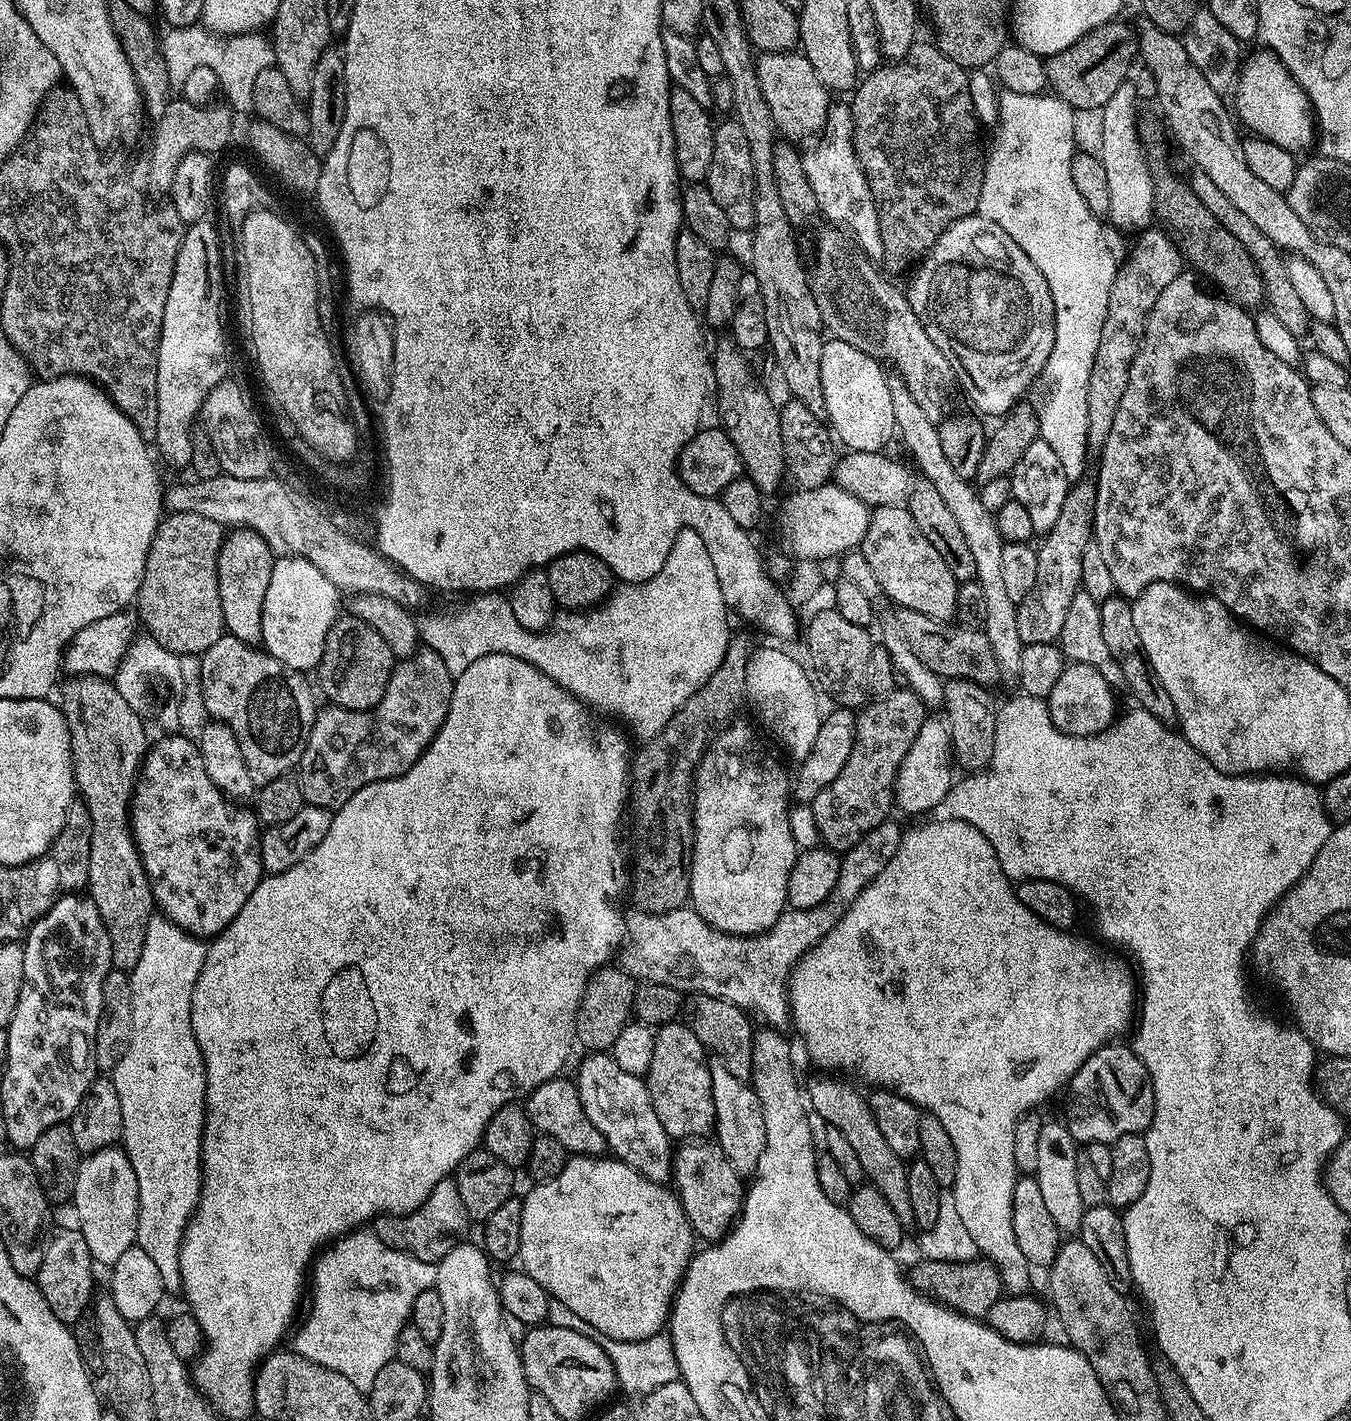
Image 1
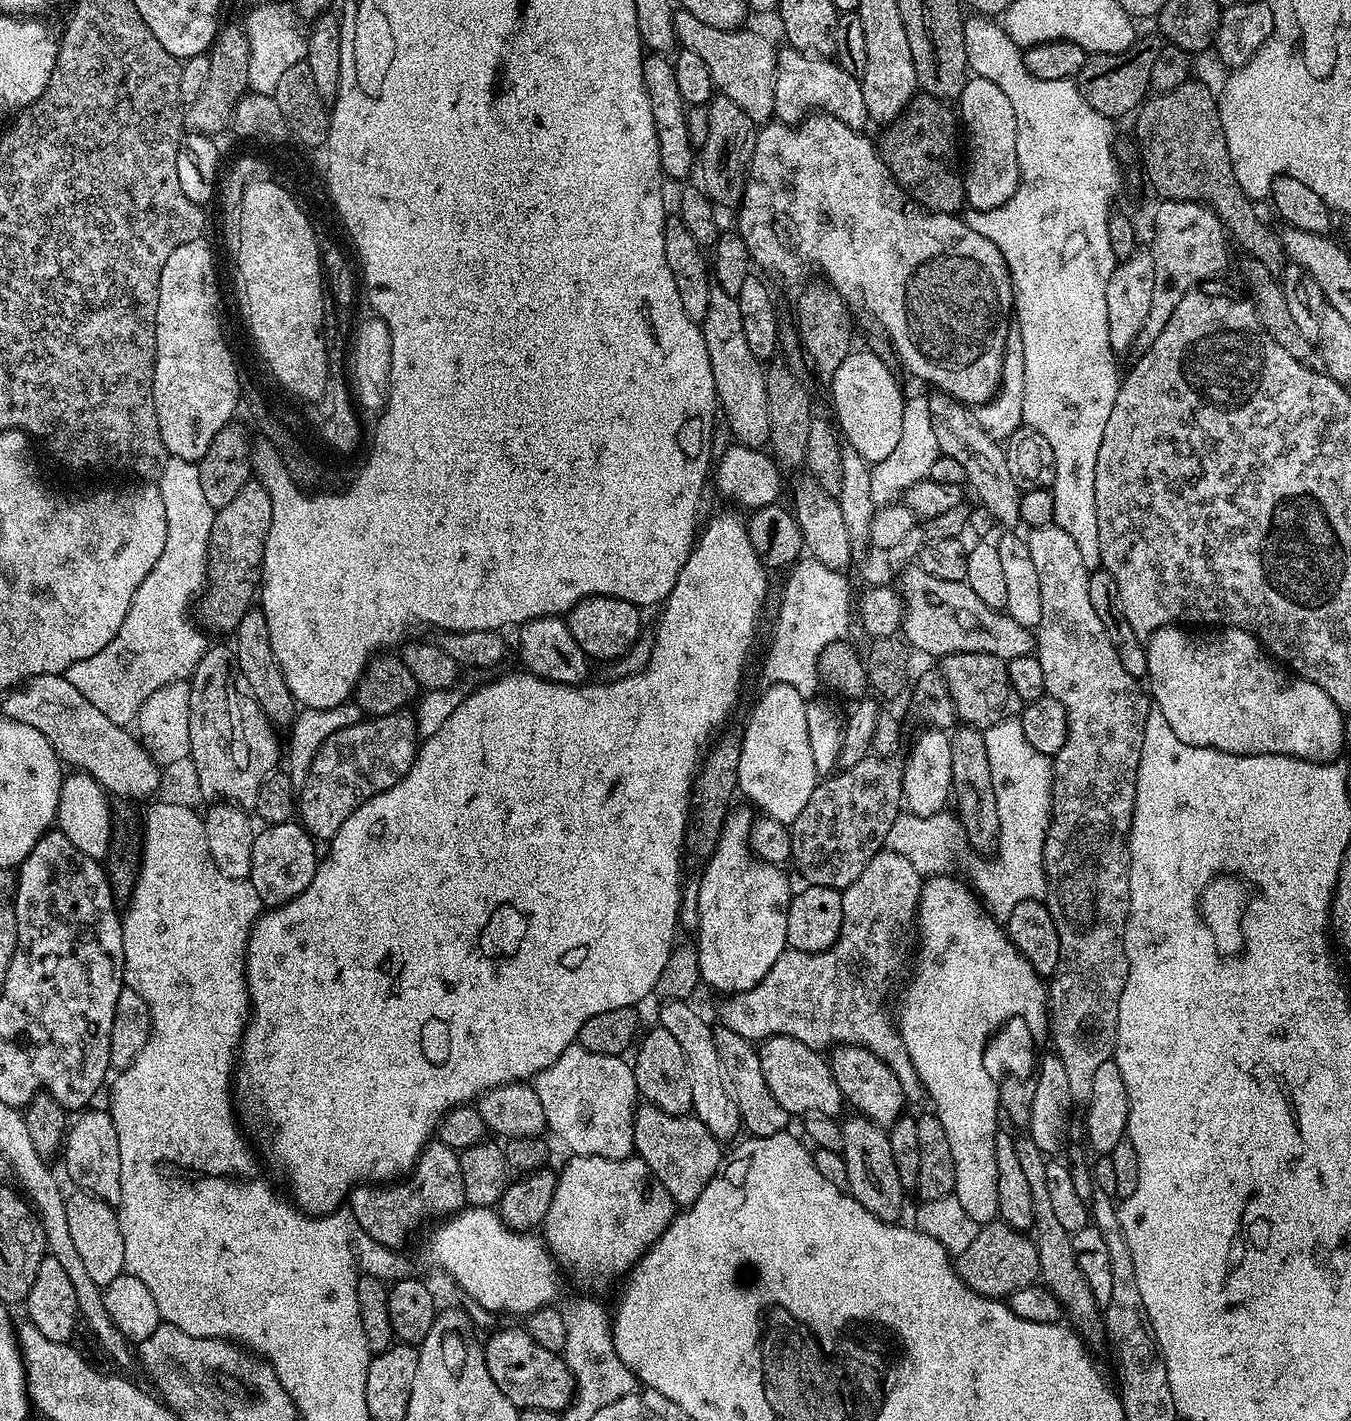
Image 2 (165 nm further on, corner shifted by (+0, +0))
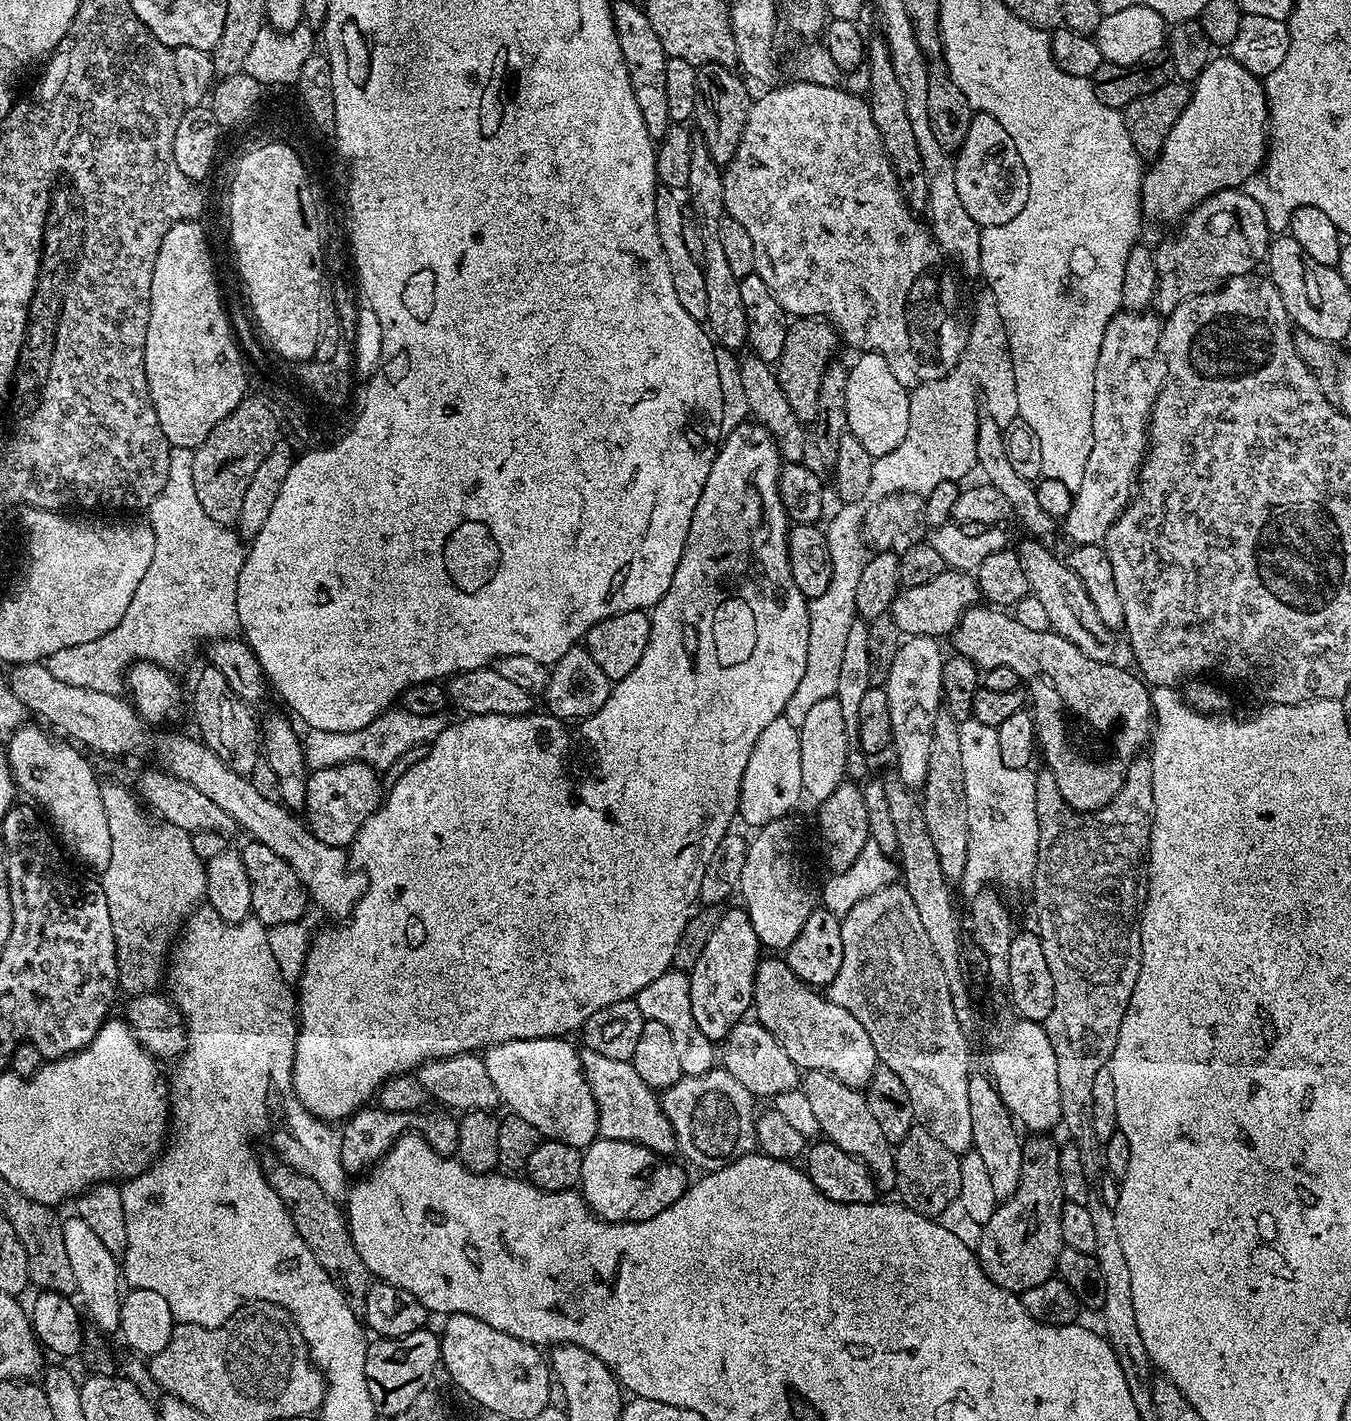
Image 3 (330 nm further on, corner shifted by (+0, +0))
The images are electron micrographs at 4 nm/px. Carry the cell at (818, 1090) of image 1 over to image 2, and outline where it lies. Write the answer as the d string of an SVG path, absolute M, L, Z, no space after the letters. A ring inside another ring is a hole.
M770 1036L759 1045L762 1074L770 1094L789 1114L822 1110L822 1114L839 1117L846 1101L838 1082L832 1077L832 1065L817 1049L806 1046L789 1036Z

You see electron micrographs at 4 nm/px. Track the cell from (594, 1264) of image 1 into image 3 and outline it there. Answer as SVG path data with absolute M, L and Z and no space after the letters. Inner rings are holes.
M597 1138L583 1149L579 1191L593 1216L609 1222L635 1222L654 1218L684 1193L684 1172L671 1159L630 1141Z

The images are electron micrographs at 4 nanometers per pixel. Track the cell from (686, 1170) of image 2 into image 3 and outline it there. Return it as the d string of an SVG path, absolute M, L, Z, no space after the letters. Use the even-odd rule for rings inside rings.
M584 1050L580 1052L580 1066L595 1096L599 1110L599 1135L603 1139L630 1141L663 1156L677 1151L676 1133L664 1114L657 1093L638 1077L638 1070L634 1070L631 1062L602 1058L602 1054Z

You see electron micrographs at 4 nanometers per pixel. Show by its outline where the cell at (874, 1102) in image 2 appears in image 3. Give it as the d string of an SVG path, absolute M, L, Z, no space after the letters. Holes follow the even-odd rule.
M764 958L757 964L752 1003L755 1019L776 1036L797 1066L814 1072L828 1072L838 1078L838 1082L857 1090L867 1089L878 1061L876 1047L870 1042L870 1034L866 1034L866 1026L862 1026L850 1010L842 1010L842 1006L828 999L827 995L820 993L819 996L816 990L799 980L788 969L787 959Z

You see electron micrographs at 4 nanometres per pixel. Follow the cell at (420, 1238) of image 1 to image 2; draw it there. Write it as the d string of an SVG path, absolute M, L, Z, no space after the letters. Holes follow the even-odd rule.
M430 1142L420 1153L412 1171L395 1182L365 1182L348 1194L346 1207L352 1211L358 1226L372 1239L373 1245L393 1250L403 1249L403 1244L412 1236L412 1231L427 1220L448 1218L461 1211L466 1204L466 1186L462 1182L460 1152L439 1142Z

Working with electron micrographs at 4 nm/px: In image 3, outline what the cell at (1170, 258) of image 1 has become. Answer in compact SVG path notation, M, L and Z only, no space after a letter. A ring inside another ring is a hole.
M1227 188L1216 192L1200 201L1191 212L1183 217L1184 225L1173 240L1168 240L1159 249L1155 249L1156 258L1156 299L1154 308L1161 317L1166 318L1182 302L1191 296L1201 296L1203 292L1213 291L1233 276L1246 276L1253 271L1256 263L1263 261L1268 254L1270 233L1266 214L1262 214L1262 206L1248 196L1247 191Z

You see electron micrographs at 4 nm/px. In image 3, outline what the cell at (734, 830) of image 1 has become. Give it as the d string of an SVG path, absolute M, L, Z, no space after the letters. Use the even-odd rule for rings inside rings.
M743 907L732 908L719 917L705 948L688 972L694 1022L698 1022L698 1030L706 1038L723 1041L728 1031L745 1019L744 1011L753 1007L752 991L756 985L756 966L762 959L760 952L762 945Z

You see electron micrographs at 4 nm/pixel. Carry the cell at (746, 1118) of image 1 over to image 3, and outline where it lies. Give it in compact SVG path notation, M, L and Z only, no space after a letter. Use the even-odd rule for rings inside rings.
M687 971L663 972L661 976L654 978L654 982L650 982L650 986L642 986L642 990L634 999L638 1010L642 1010L645 1020L662 1022L662 1026L670 1030L676 1053L678 1053L678 1063L682 1065L685 1076L706 1074L714 1067L718 1060L718 1048L713 1040L706 1038L706 1034L702 1034L702 1030L698 1030L698 1022L694 1022Z

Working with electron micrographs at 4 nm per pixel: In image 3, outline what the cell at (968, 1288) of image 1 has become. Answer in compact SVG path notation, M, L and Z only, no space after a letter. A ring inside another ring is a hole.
M1032 1134L1021 1143L1022 1174L1018 1190L1008 1200L1003 1201L994 1214L982 1225L982 1242L974 1249L987 1274L999 1288L1017 1294L1030 1290L1030 1286L1039 1286L1041 1282L1053 1279L1058 1262L1058 1254L1065 1248L1062 1238L1062 1210L1066 1203L1062 1190L1062 1178L1058 1170L1058 1158L1061 1145L1055 1144L1048 1134Z

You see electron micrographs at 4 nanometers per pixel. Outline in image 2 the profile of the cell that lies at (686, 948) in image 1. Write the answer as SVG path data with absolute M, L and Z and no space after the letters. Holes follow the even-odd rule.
M881 850L877 852L874 858L870 858L870 862L866 866L866 870L862 870L862 874L854 881L849 888L843 889L842 892L842 930L836 943L828 949L827 952L803 952L797 948L785 947L784 953L778 958L778 962L774 962L774 966L770 966L770 970L766 974L766 978L762 978L762 982L758 982L750 990L745 992L737 992L729 995L728 1000L720 1008L720 1016L723 1027L734 1030L734 1034L742 1034L742 1038L753 1042L763 1042L770 1036L789 1036L798 1042L802 1042L806 1046L817 1050L828 1050L833 1046L841 1044L858 1044L861 1048L870 1050L878 1058L882 1058L882 1062L886 1062L886 1066L890 1066L890 1070L894 1070L894 1078L898 1078L898 1082L902 1082L902 1090L904 1091L905 1101L924 1100L926 1093L924 1083L918 1078L918 1074L914 1070L914 1062L910 1062L910 1054L906 1050L903 1038L900 1037L900 1029L897 1021L888 1013L888 991L892 988L892 979L899 974L904 968L904 963L909 963L910 952L908 956L908 947L914 944L914 925L916 924L916 910L920 906L920 890L922 887L922 875L912 865L911 859L904 857L900 853L889 850Z

